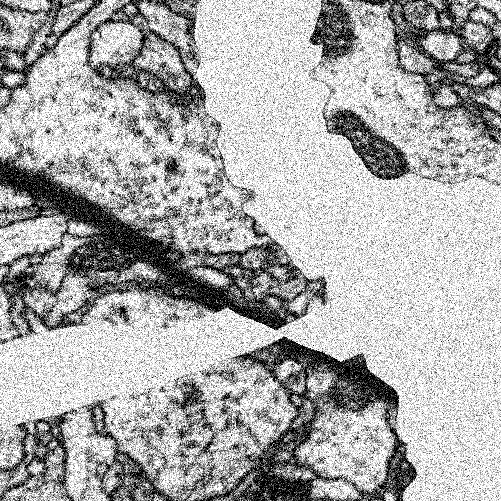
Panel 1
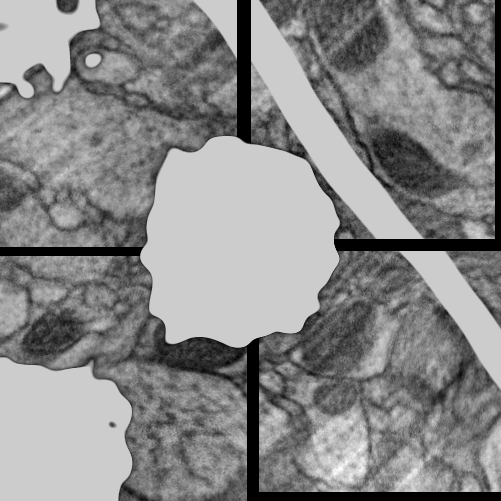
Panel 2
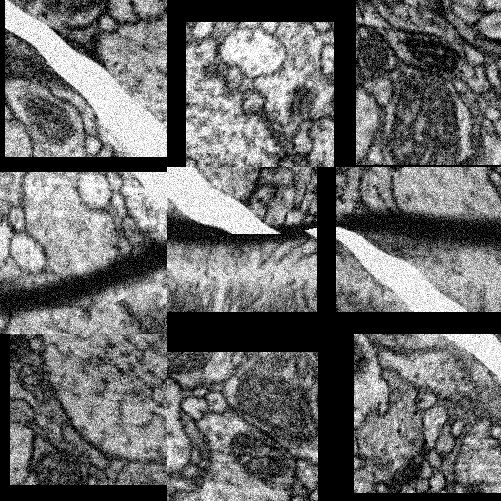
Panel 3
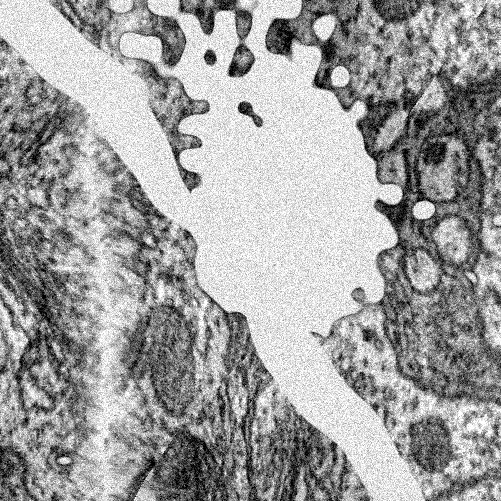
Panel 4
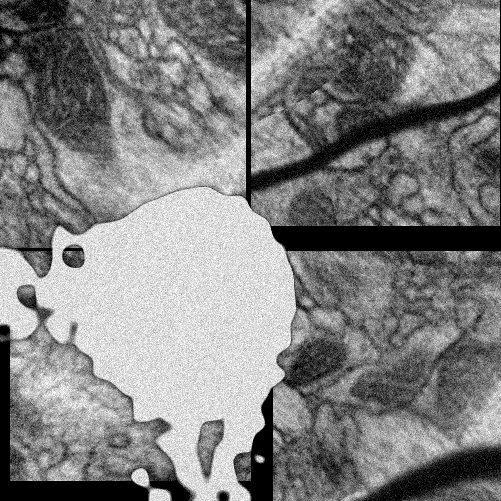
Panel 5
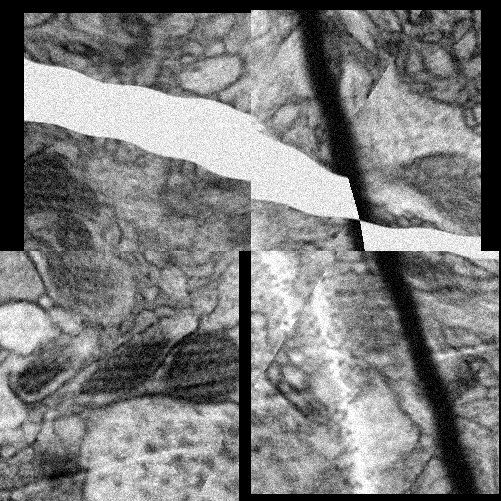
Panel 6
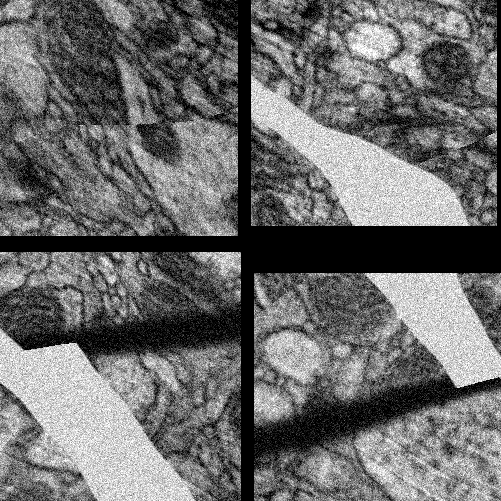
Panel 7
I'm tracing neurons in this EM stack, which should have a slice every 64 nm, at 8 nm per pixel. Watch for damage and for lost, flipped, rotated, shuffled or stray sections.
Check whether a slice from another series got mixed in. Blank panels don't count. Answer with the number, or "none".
4

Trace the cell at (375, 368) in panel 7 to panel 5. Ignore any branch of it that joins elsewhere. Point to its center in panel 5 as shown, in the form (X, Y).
(380, 337)

